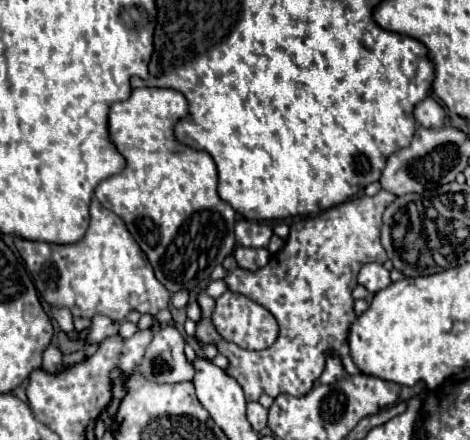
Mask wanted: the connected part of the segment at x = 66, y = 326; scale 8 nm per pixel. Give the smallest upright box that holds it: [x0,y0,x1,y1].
[50,308,74,332]

